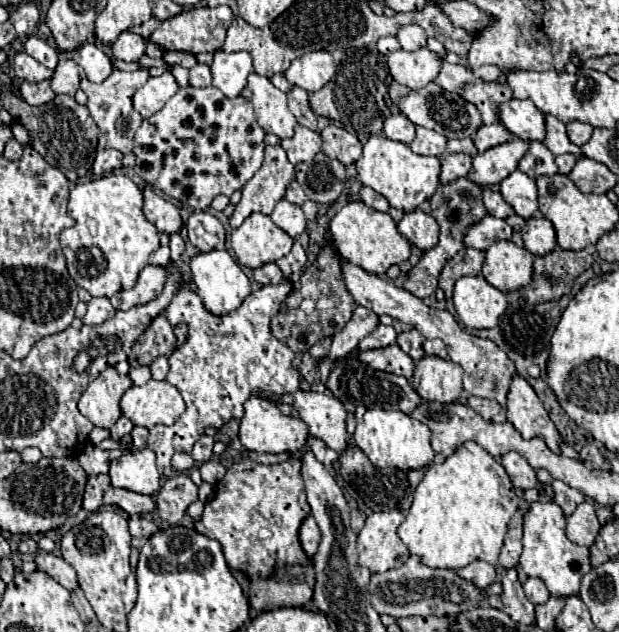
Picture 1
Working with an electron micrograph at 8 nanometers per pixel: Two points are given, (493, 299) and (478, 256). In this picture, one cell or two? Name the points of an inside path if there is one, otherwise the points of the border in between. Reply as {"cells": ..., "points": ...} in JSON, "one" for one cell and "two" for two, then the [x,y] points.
{"cells":"two","points":[[452,298],[454,287],[458,279],[461,279],[465,276],[481,276]]}

